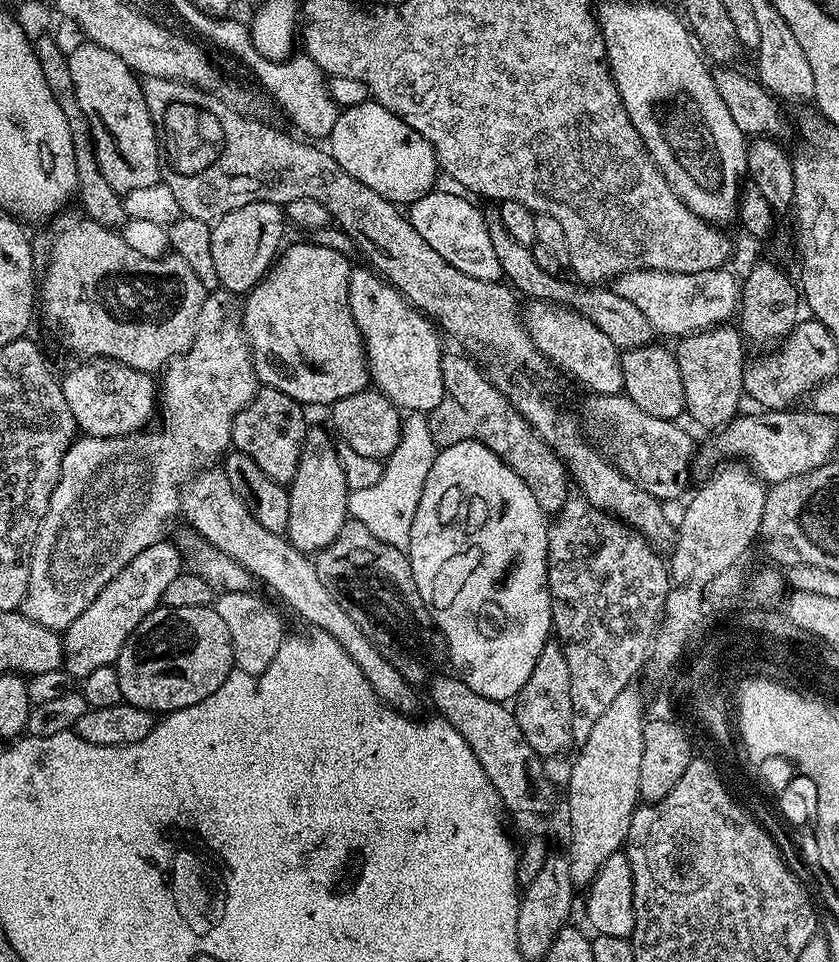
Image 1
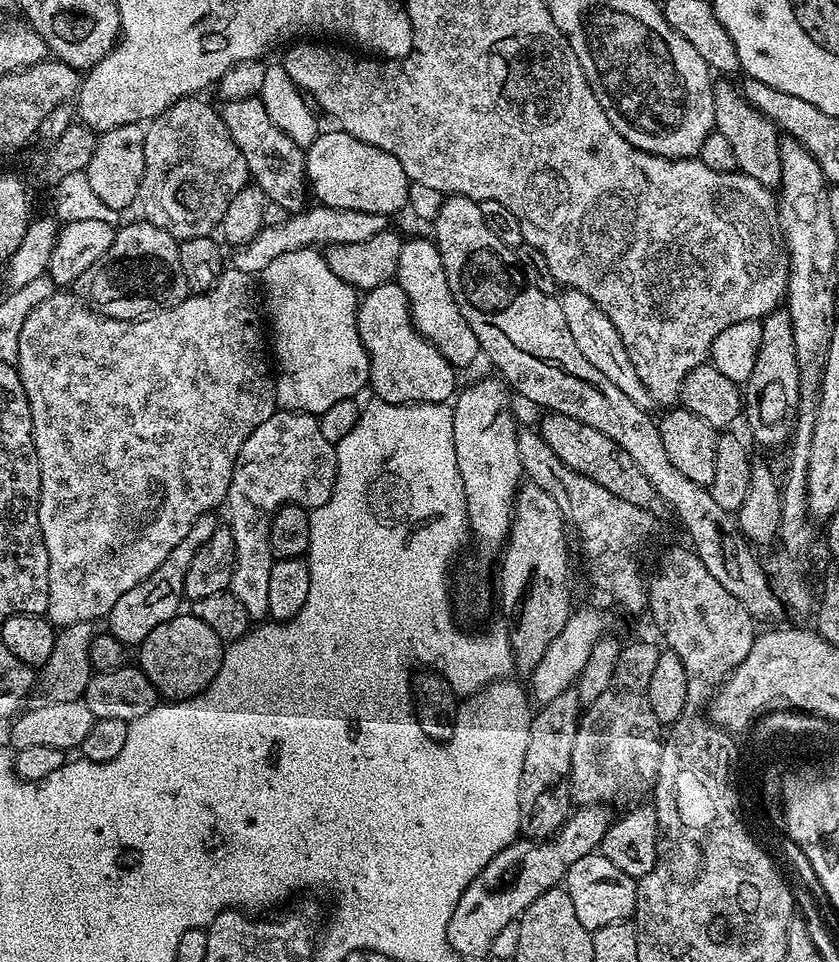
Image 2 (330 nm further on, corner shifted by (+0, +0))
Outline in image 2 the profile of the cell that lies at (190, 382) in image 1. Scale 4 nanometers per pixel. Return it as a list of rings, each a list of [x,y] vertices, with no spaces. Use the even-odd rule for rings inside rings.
[[[231,266],[225,267],[224,273],[216,279],[216,284],[209,292],[190,294],[185,300],[178,302],[178,306],[163,308],[161,312],[144,316],[141,320],[115,320],[109,316],[98,314],[85,300],[80,299],[75,291],[72,290],[53,291],[52,296],[46,298],[46,302],[38,302],[38,306],[34,306],[34,310],[30,310],[30,318],[26,318],[26,323],[22,326],[18,354],[14,363],[20,370],[20,377],[22,378],[28,401],[30,402],[34,442],[38,450],[38,466],[40,467],[40,505],[38,506],[38,518],[40,519],[40,529],[42,530],[42,538],[44,539],[46,554],[48,555],[48,585],[50,586],[46,616],[47,619],[52,621],[53,625],[87,624],[89,622],[96,622],[99,616],[100,619],[107,617],[108,611],[114,606],[114,602],[118,602],[118,598],[122,598],[122,594],[126,594],[126,590],[138,586],[138,582],[150,578],[150,574],[154,574],[154,570],[158,570],[158,566],[162,566],[162,562],[166,562],[166,558],[170,558],[170,550],[174,550],[174,546],[178,546],[178,542],[182,542],[182,538],[186,538],[186,534],[190,534],[190,526],[194,526],[194,522],[198,522],[198,518],[202,514],[219,509],[219,504],[221,507],[227,501],[230,482],[232,481],[232,472],[236,469],[236,459],[246,442],[246,438],[250,438],[250,434],[255,428],[262,426],[262,422],[266,422],[266,418],[270,418],[278,411],[274,368],[270,363],[270,344],[266,339],[266,320],[262,315],[262,296],[258,291],[257,281],[255,284],[252,280],[255,279],[251,272],[243,272]]]

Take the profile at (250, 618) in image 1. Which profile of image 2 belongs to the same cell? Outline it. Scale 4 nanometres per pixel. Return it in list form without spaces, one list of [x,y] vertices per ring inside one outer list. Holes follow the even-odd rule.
[[[278,410],[262,426],[258,426],[246,438],[242,450],[236,459],[236,469],[232,472],[232,481],[228,491],[226,509],[228,508],[227,527],[232,530],[236,565],[232,575],[230,591],[242,606],[246,606],[249,621],[260,622],[268,616],[270,570],[274,563],[270,546],[270,526],[272,516],[284,504],[300,504],[309,510],[317,504],[324,504],[336,485],[336,445],[326,442],[322,434],[319,419],[311,412],[290,412]]]

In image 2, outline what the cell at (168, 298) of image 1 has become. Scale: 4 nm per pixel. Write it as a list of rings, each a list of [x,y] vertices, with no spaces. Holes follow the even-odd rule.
[[[140,218],[137,224],[128,224],[117,231],[110,250],[106,250],[106,254],[102,254],[102,258],[98,258],[98,262],[94,262],[90,270],[86,270],[76,279],[74,291],[95,312],[115,320],[141,320],[144,316],[161,312],[163,308],[178,306],[178,302],[190,295],[186,274],[182,274],[178,241],[166,230],[159,229],[144,218]]]

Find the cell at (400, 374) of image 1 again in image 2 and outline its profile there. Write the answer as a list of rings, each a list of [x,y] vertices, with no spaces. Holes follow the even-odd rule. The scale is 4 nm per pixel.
[[[431,239],[404,240],[402,254],[398,254],[395,283],[400,284],[406,294],[408,311],[412,313],[412,323],[415,324],[416,331],[422,333],[439,350],[446,362],[450,362],[457,370],[463,370],[467,364],[481,359],[478,338],[474,338],[470,322],[462,318],[462,310],[458,310],[458,302],[454,302],[450,282],[446,282],[446,270],[442,266],[440,251]]]

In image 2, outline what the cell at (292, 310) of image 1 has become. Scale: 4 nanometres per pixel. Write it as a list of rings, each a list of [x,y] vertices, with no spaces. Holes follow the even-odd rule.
[[[389,282],[367,289],[359,297],[358,332],[368,355],[368,383],[386,404],[442,404],[457,395],[457,369],[433,346],[412,323],[408,299],[402,286]]]

